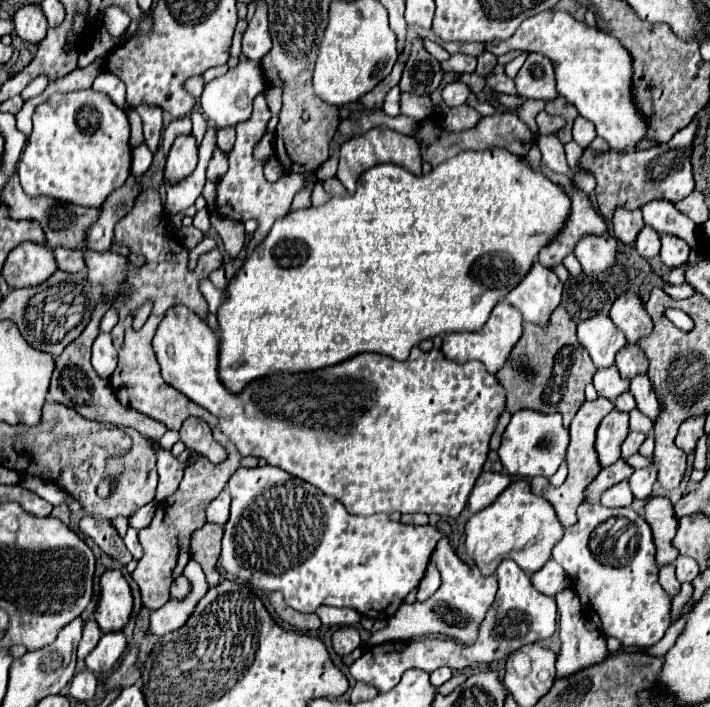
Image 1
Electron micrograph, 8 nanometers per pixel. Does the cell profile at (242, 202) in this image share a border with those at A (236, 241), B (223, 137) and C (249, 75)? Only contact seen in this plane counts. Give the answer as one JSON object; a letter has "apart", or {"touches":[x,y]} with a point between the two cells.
{"A":{"touches":[226,217]},"B":{"touches":[234,141]},"C":{"touches":[252,108]}}

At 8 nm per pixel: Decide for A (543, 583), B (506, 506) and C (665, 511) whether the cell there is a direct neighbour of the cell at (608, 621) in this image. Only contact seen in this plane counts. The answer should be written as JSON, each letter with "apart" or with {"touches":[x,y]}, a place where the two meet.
{"A":{"touches":[563,569]},"B":{"touches":[556,543]},"C":{"touches":[653,543]}}

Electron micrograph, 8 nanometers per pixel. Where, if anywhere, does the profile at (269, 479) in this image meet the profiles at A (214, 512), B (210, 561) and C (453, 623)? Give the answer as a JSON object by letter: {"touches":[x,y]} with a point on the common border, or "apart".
{"A":{"touches":[229,508]},"B":{"touches":[220,553]},"C":{"touches":[434,549]}}

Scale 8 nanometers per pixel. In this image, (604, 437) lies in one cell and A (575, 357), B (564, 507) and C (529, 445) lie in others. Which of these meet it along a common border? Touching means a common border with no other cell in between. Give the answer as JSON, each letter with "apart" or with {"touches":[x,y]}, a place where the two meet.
{"A":"apart","B":{"touches":[596,437]},"C":"apart"}

